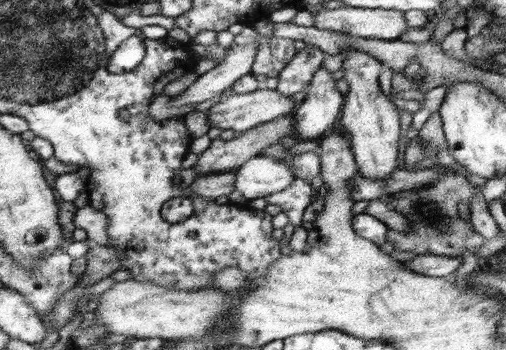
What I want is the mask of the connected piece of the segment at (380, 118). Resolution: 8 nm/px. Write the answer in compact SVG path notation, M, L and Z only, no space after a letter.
M345 48L339 52L346 56L343 68L344 76L349 84L349 92L345 95L340 127L351 136L351 148L359 164L360 175L364 179L378 180L390 177L398 168L398 146L400 146L400 112L382 93L378 84L378 70L383 64L367 52L353 48Z

